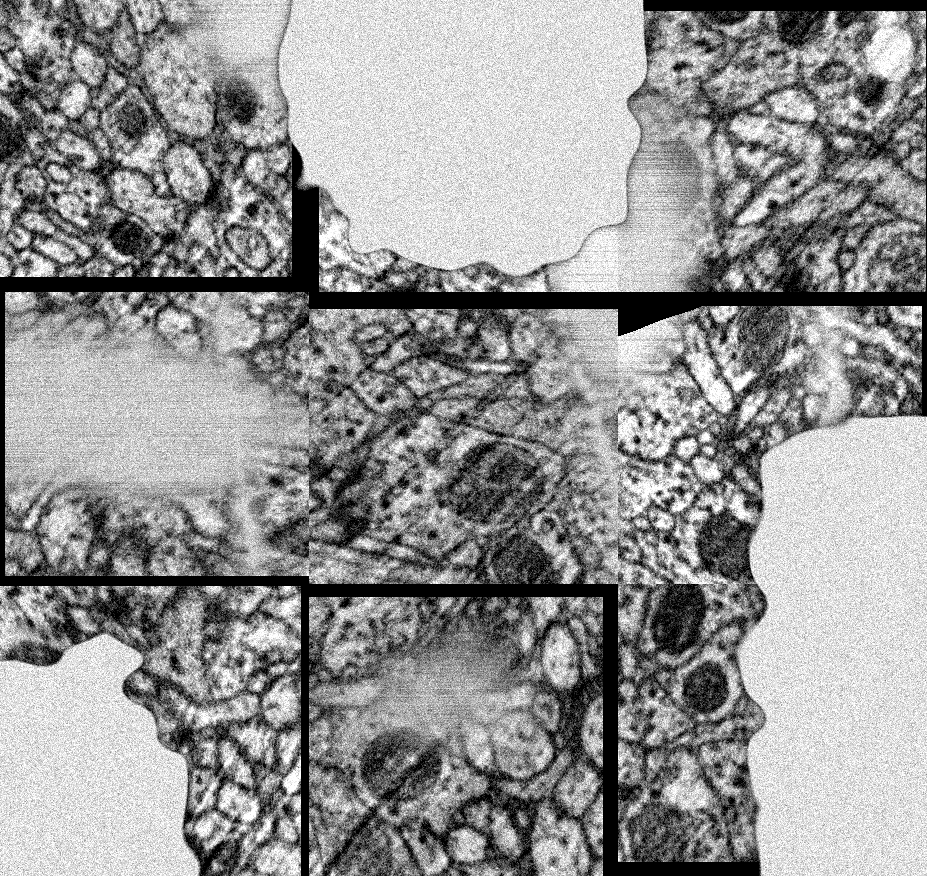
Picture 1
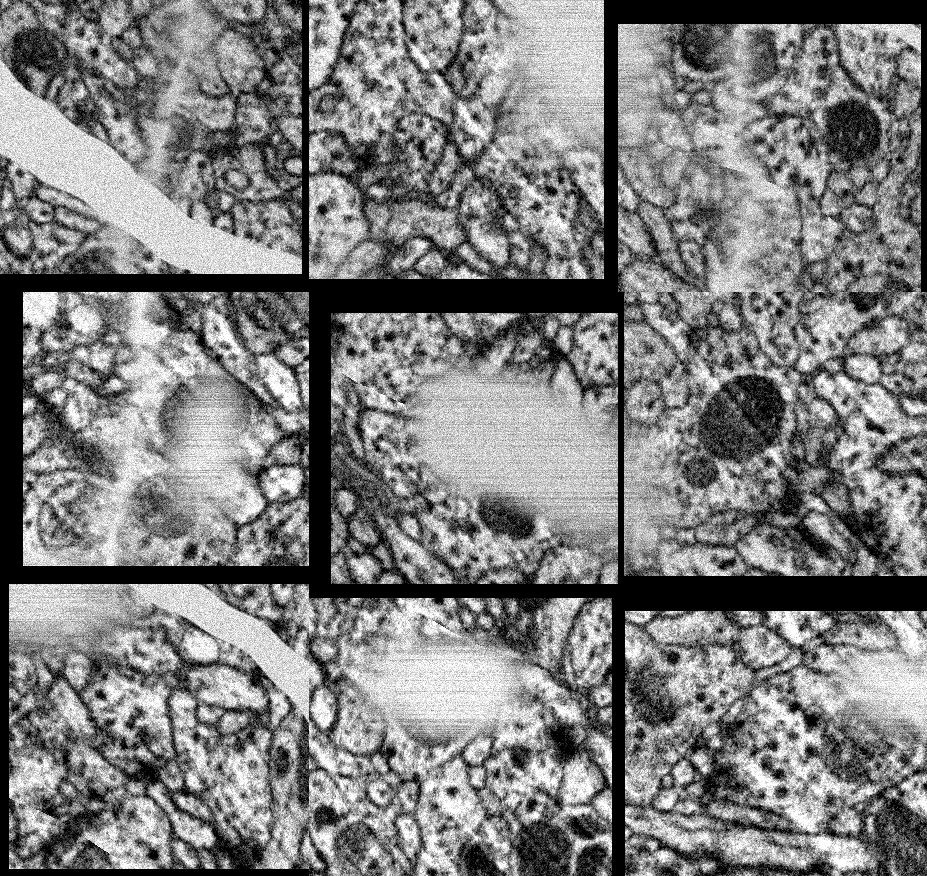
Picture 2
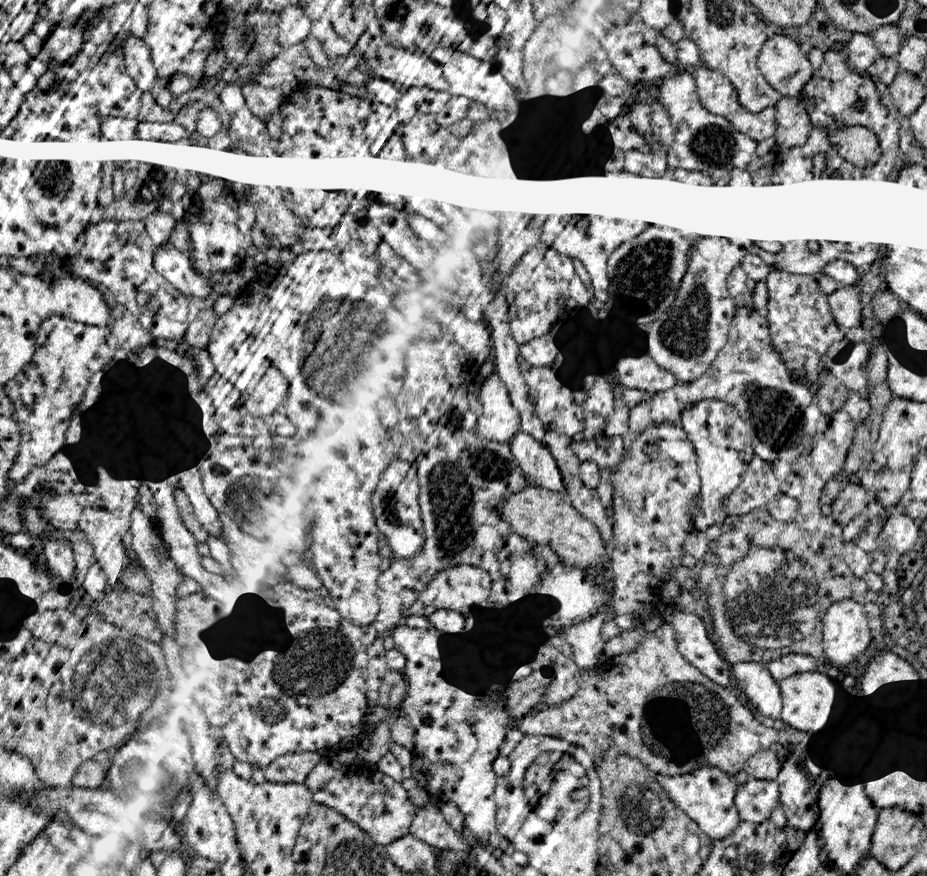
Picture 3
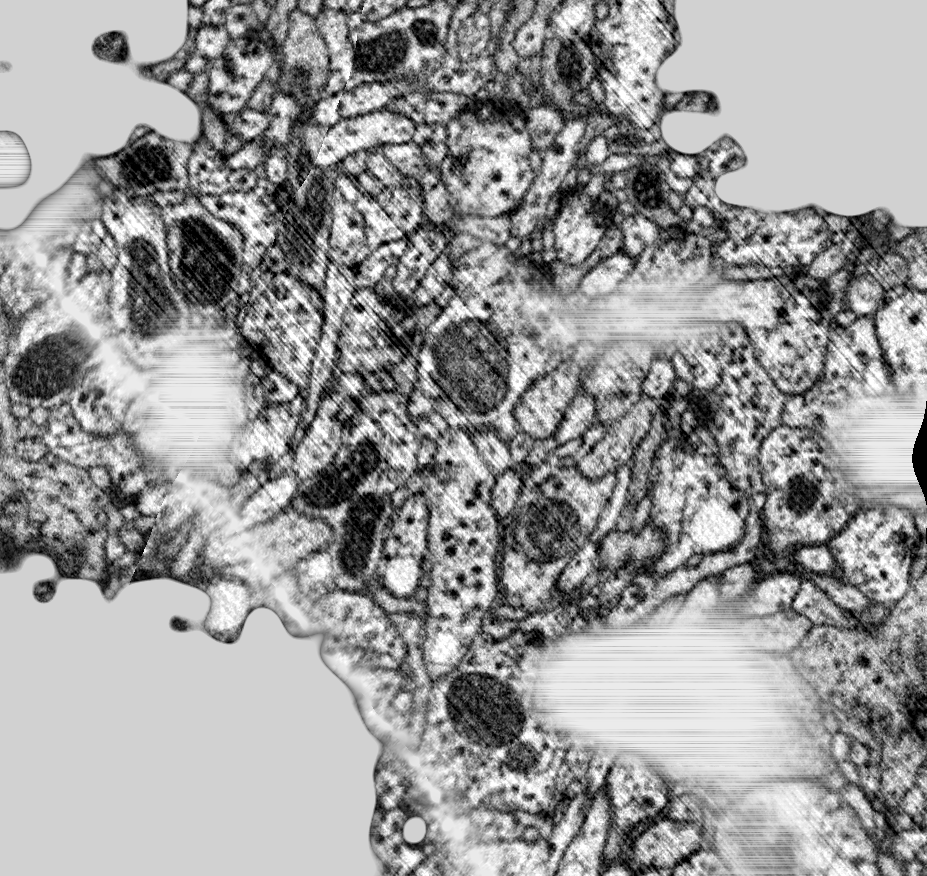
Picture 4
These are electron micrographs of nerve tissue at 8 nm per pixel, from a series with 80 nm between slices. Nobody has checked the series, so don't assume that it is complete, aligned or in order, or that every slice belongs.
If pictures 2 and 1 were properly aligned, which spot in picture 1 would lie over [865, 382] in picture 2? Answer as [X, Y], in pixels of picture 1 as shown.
[800, 121]

